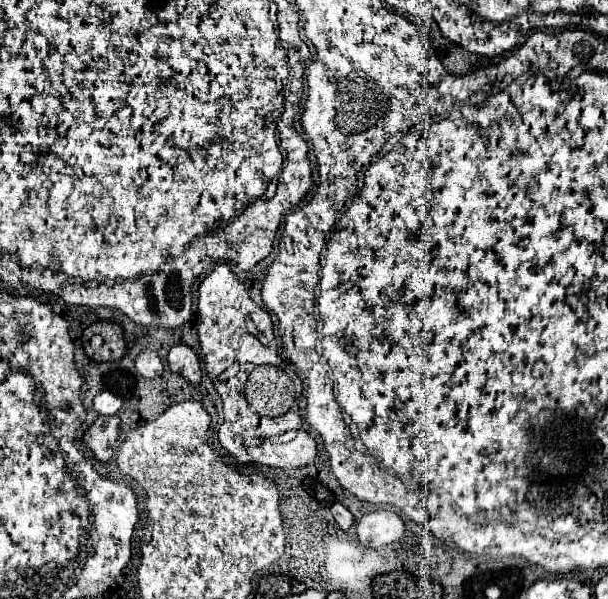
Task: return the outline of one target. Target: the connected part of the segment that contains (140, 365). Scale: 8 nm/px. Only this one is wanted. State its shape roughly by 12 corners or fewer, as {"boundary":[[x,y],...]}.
{"boundary":[[144,350],[136,356],[136,370],[144,378],[162,374],[162,360]]}

